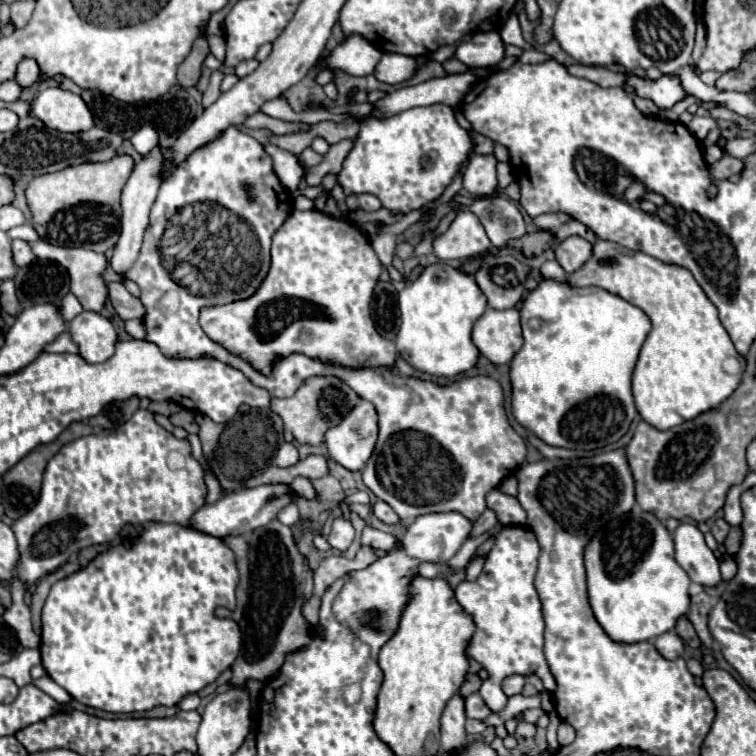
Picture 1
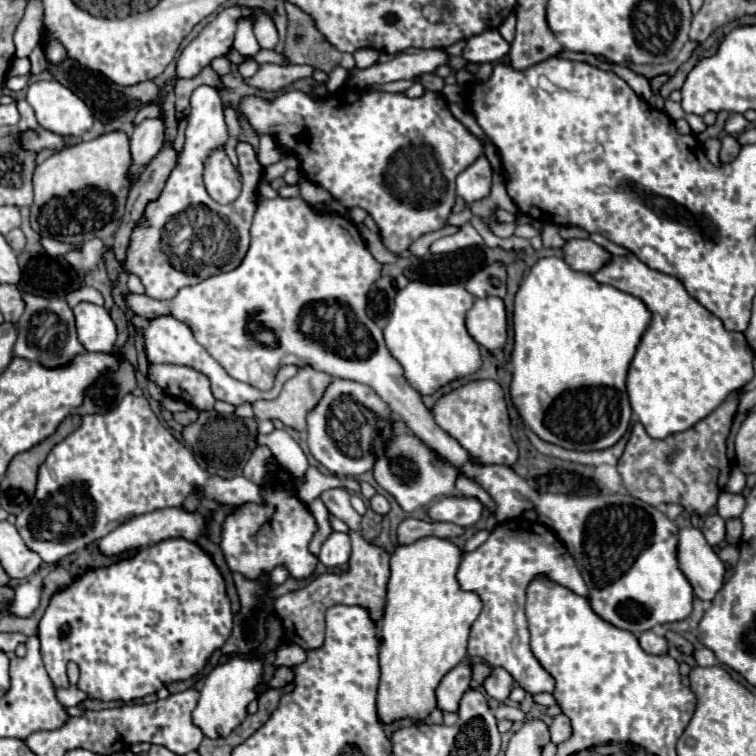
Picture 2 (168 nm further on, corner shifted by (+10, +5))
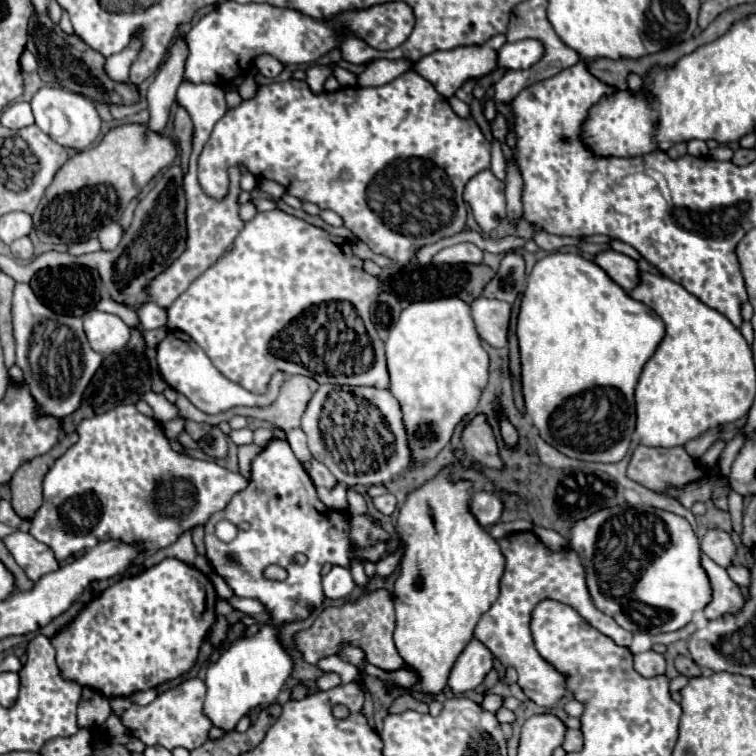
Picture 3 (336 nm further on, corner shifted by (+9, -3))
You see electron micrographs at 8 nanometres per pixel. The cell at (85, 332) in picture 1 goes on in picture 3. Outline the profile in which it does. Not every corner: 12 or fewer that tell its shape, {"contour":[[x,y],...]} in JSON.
{"contour":[[91,309],[83,327],[91,349],[117,353],[129,327],[111,313]]}

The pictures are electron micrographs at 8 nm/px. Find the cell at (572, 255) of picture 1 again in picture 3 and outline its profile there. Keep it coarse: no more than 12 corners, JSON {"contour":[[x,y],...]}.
{"contour":[[613,249],[597,253],[599,265],[625,291],[639,281],[637,263]]}

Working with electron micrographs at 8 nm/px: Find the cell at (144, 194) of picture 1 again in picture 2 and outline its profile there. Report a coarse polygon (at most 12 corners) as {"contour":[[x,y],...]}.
{"contour":[[144,119],[134,127],[132,179],[158,155],[164,121]]}

